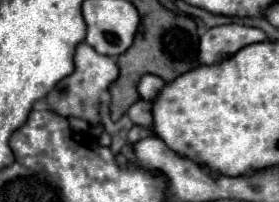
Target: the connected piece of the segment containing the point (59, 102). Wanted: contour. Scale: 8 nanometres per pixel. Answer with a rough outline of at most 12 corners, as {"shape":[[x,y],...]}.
{"shape":[[86,42],[50,94],[60,116],[98,122],[98,96],[118,78],[114,58]]}

